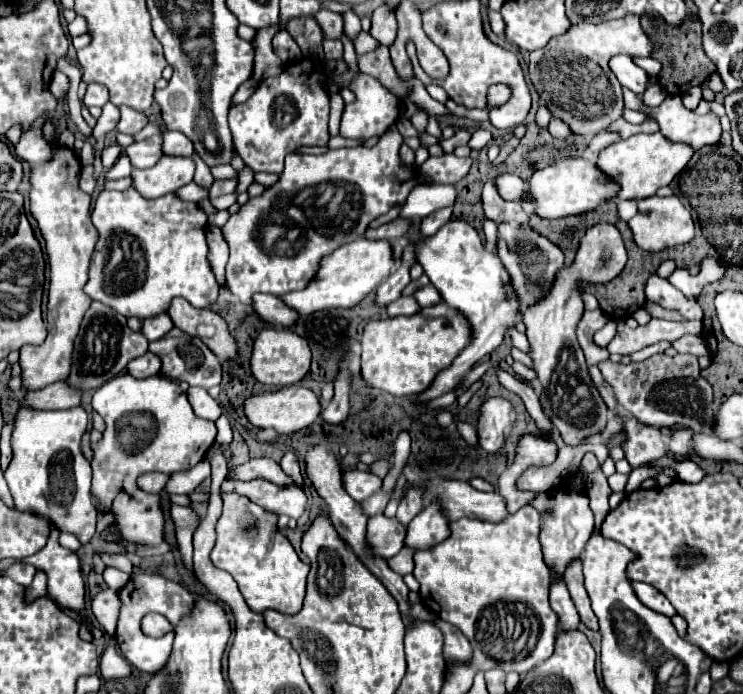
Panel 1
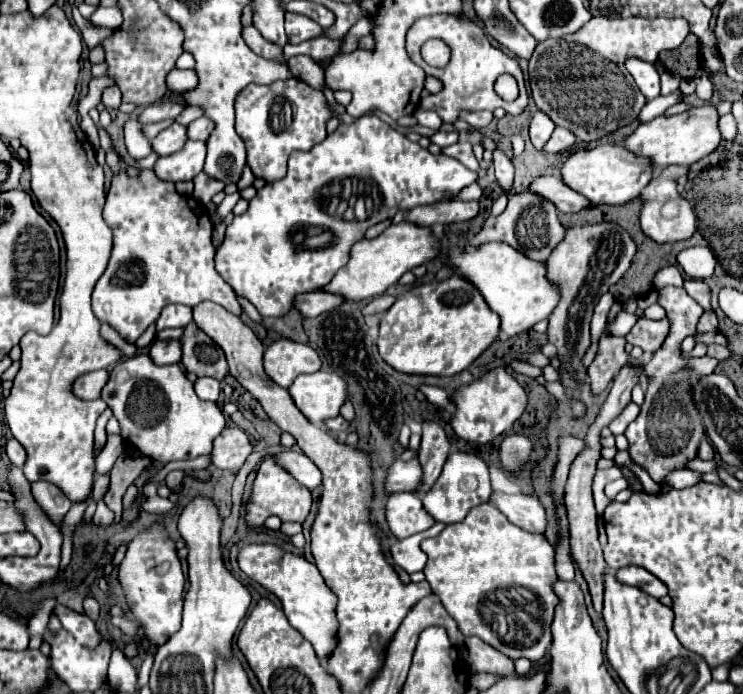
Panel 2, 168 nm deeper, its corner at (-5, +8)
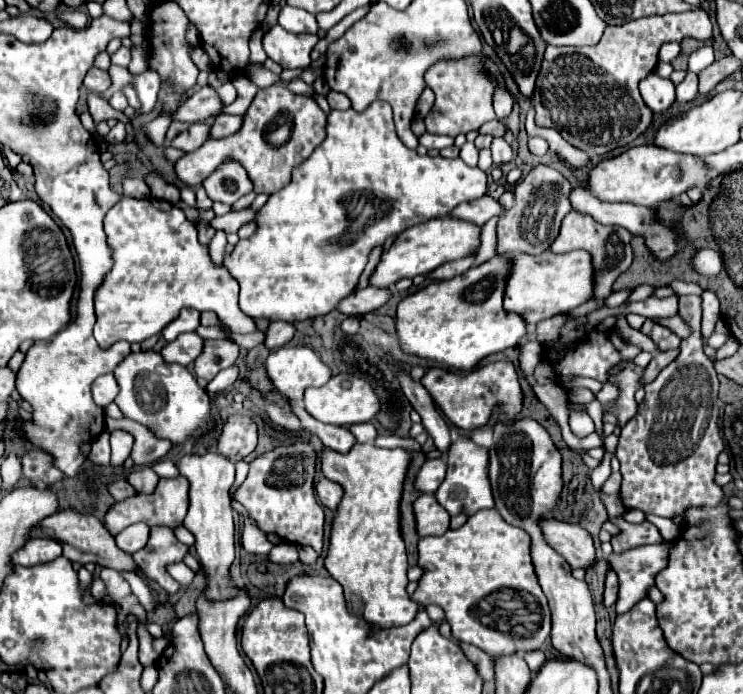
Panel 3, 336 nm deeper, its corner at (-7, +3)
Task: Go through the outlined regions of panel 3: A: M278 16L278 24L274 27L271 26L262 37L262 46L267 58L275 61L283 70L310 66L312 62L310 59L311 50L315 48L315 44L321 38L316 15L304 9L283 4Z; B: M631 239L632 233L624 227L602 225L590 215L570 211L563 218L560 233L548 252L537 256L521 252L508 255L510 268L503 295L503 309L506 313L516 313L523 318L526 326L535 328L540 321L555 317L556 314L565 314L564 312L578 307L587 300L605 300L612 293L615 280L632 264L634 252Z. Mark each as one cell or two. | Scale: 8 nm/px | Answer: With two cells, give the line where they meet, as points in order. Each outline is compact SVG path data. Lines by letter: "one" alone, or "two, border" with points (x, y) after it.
A: two, border (277, 24), (290, 32), (318, 34)
B: two, border (549, 251), (564, 253), (581, 249), (590, 256), (593, 269), (590, 299)

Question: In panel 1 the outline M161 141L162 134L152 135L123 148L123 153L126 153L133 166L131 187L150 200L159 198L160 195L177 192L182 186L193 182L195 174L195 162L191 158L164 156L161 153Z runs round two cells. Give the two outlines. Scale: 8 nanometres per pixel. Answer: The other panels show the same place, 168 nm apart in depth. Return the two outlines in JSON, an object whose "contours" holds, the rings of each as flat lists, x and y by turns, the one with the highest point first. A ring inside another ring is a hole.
{"contours":[[[162,134,152,135,142,141,135,141,133,144,123,148,123,153,128,156,133,169,145,169,152,167,153,164,163,156,161,153]],[[161,156,156,164,145,169,133,169,131,187,144,198,156,199,160,195,175,193,193,182,195,162,189,157]]]}

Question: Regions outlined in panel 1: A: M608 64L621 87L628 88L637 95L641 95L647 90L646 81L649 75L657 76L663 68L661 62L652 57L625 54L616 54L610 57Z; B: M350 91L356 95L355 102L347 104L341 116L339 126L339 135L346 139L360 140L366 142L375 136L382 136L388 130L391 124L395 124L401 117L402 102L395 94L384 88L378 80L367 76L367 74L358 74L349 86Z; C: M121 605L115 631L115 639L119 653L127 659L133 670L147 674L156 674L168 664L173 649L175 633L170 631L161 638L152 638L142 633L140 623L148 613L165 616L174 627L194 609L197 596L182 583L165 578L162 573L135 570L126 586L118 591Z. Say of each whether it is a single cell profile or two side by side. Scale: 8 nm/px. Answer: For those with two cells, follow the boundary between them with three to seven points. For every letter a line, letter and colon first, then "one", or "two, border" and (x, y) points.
A: two, border (631, 56), (631, 59), (648, 75)
B: one
C: one

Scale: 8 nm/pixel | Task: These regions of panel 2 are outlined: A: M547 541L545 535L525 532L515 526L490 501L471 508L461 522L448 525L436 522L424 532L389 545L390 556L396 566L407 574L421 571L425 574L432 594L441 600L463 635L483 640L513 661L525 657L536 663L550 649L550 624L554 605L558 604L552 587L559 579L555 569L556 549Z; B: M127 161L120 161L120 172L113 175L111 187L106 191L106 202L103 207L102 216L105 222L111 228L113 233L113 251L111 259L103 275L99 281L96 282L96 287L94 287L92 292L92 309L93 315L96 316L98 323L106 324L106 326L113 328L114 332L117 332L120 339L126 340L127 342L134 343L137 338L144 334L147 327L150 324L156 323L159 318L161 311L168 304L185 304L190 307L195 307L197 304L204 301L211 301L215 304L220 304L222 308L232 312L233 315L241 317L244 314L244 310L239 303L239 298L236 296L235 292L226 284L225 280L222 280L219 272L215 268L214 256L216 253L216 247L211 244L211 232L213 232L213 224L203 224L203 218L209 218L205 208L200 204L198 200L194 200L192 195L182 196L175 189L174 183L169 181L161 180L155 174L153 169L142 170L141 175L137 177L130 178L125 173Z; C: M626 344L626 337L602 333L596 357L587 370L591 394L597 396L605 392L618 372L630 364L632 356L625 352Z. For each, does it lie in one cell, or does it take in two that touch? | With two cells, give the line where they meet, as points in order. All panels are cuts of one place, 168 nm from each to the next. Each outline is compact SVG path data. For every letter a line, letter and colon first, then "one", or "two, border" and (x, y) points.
A: two, border (447, 525), (438, 534), (426, 537), (419, 544), (420, 549), (427, 558), (422, 571)
B: one
C: one

